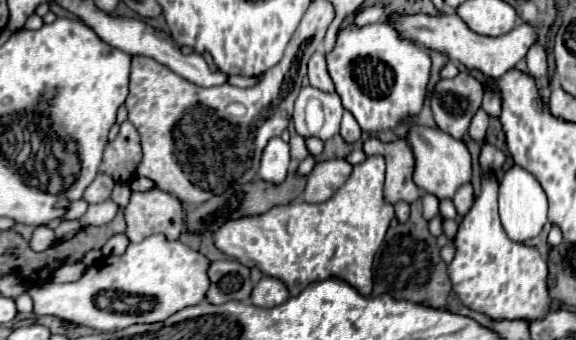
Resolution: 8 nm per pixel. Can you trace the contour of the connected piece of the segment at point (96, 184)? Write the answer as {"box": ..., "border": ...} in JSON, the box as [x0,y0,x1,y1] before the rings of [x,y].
{"box":[84,173,114,203],"border":[[[98,173],[96,179],[90,183],[90,187],[84,191],[84,201],[102,203],[102,201],[110,199],[112,187],[114,187],[114,179],[110,179],[110,175],[106,175],[106,173]]]}

